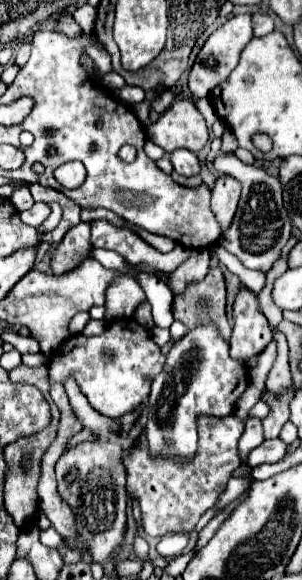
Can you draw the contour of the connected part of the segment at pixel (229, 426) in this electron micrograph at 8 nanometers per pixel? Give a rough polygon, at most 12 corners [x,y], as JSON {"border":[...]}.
{"border":[[198,418],[190,462],[126,446],[148,536],[192,532],[240,466],[244,422]]}

